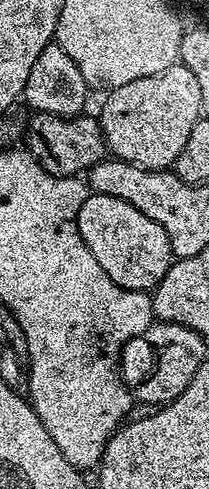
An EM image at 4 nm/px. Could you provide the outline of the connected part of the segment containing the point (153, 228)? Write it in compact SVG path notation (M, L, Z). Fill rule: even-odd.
M90 194L79 210L77 225L83 242L87 242L87 250L107 270L107 278L133 292L156 288L175 259L163 226L114 196Z

